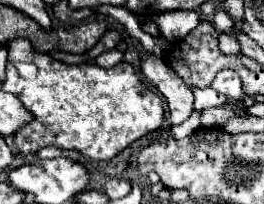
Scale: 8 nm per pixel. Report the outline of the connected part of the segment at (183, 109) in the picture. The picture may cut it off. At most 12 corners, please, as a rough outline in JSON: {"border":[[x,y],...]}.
{"border":[[158,56],[142,60],[142,72],[166,98],[170,122],[194,112],[192,90]]}

